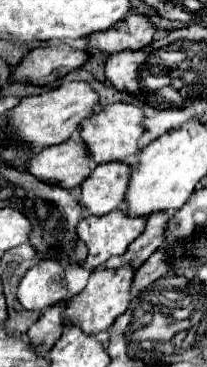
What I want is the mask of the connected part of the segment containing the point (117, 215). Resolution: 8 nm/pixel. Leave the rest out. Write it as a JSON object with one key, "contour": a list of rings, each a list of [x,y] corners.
{"contour":[[[114,210],[104,216],[86,216],[78,224],[78,236],[88,246],[88,258],[82,262],[84,268],[94,270],[112,256],[122,256],[126,248],[144,232],[146,218],[130,220],[126,210]]]}

